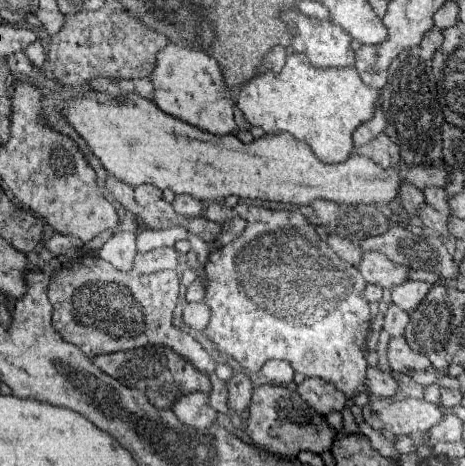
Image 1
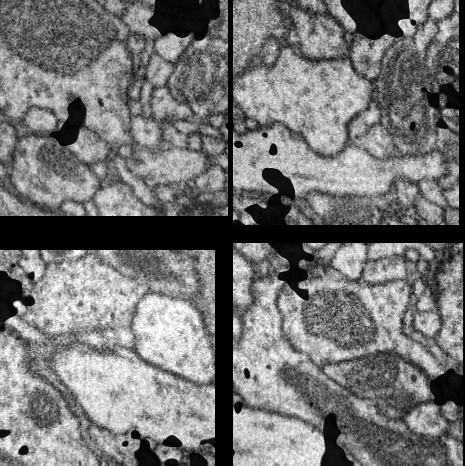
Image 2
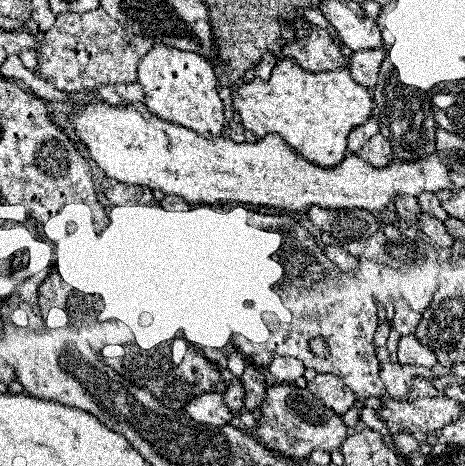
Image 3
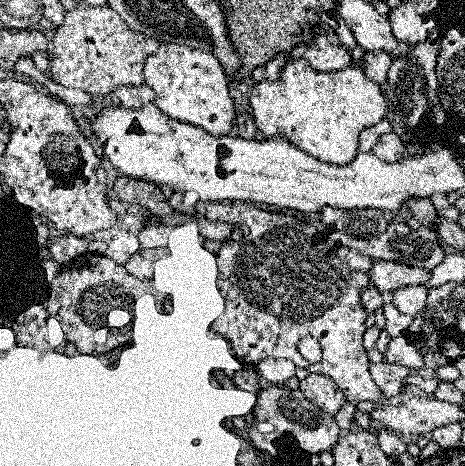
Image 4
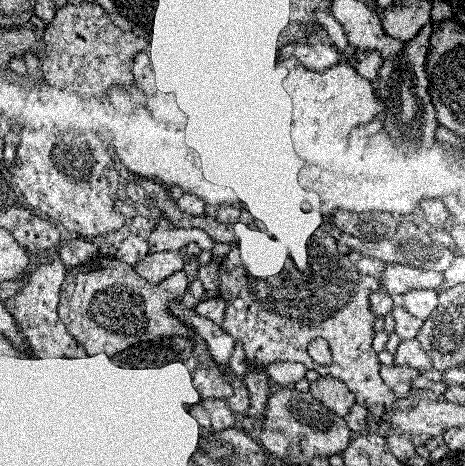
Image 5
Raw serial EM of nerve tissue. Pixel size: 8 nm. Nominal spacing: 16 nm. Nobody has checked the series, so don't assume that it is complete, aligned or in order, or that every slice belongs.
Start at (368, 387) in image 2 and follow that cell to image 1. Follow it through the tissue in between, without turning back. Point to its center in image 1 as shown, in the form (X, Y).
(165, 377)

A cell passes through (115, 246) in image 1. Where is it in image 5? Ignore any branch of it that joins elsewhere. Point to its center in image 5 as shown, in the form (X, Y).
(132, 250)

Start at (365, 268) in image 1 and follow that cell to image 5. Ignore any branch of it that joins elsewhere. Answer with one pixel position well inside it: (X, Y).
(399, 279)

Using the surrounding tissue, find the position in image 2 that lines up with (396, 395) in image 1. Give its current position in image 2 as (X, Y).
(159, 145)

